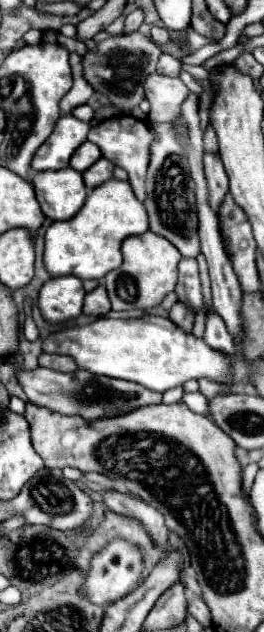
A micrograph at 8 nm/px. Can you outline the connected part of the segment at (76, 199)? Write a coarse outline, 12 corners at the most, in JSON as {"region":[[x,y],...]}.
{"region":[[37,172],[33,186],[45,216],[75,216],[87,198],[81,172]]}

